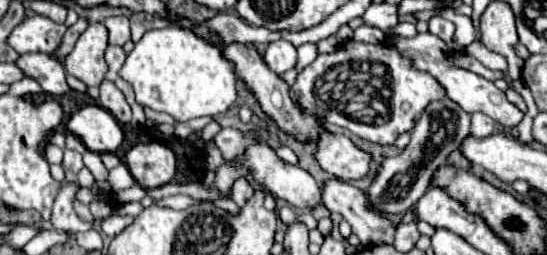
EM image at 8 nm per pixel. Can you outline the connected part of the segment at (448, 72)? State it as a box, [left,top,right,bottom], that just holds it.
[386,33,524,127]

